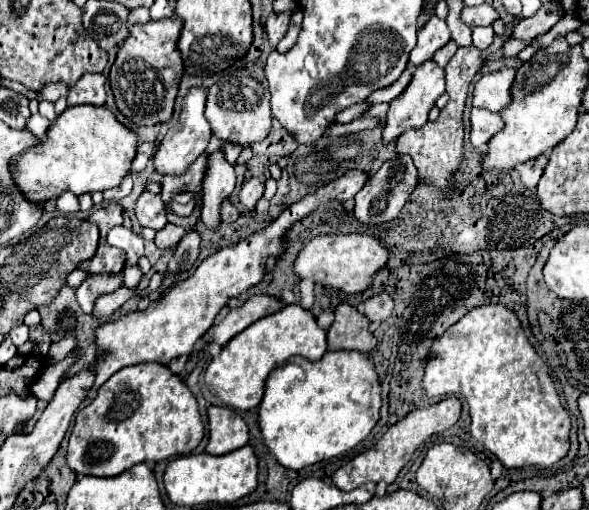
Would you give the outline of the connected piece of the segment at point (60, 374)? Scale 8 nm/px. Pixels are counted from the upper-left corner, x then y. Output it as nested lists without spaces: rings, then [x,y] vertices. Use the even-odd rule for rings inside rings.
[[[73,351],[71,355],[67,355],[67,357],[65,357],[63,361],[59,361],[59,363],[47,365],[47,367],[41,371],[41,375],[39,375],[39,377],[33,381],[33,385],[31,385],[33,395],[35,395],[37,399],[43,399],[43,401],[49,403],[49,401],[53,399],[57,387],[59,387],[59,381],[65,377],[67,369],[69,369],[75,361],[77,361],[77,351]]]

